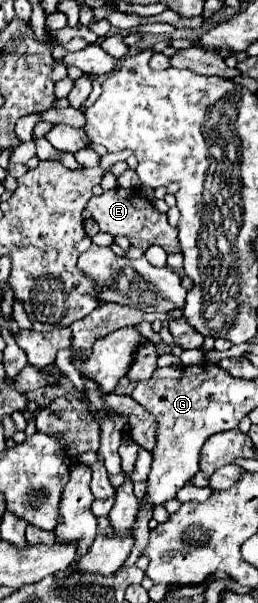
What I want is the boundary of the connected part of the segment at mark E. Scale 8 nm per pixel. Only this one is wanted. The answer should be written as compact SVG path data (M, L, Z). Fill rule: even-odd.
M115 187L111 191L105 191L99 197L91 197L87 203L87 211L91 213L93 221L99 225L99 229L103 233L109 233L113 237L123 235L129 237L129 241L139 247L139 249L147 249L151 245L161 245L167 253L179 253L179 239L177 239L177 227L171 227L167 221L165 213L157 213L153 209L153 205L143 199L143 191L141 189L123 189L123 187Z

